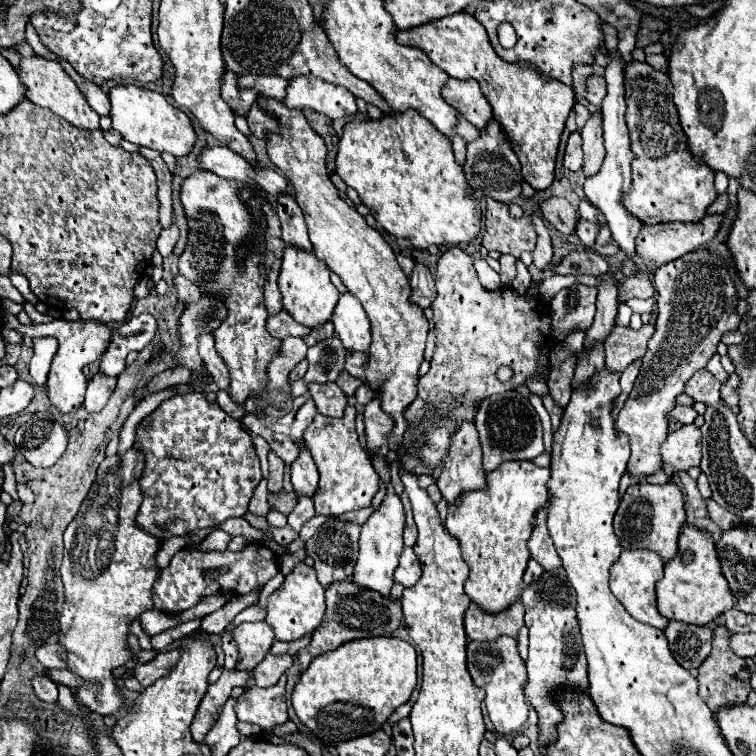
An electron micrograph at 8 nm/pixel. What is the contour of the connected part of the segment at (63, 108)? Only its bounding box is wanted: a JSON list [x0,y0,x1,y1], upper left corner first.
[20,56,100,130]

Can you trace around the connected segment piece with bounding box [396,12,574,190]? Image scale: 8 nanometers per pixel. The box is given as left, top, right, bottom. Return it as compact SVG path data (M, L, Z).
M456 12L452 16L444 16L438 20L432 20L424 26L416 26L412 30L398 30L396 28L396 40L406 46L416 46L422 52L428 54L428 58L442 68L446 74L458 80L476 80L490 102L494 110L494 120L502 126L504 134L508 136L514 152L518 154L522 162L522 176L524 180L534 188L534 190L546 190L552 180L554 180L554 164L556 164L556 154L558 154L558 142L564 130L564 122L574 106L574 90L562 82L556 82L554 78L546 78L540 74L540 70L534 70L530 64L518 64L504 62L492 48L488 34L484 26L468 12Z

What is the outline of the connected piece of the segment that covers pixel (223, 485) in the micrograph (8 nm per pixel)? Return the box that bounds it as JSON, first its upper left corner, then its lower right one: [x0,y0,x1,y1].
[134,392,260,538]

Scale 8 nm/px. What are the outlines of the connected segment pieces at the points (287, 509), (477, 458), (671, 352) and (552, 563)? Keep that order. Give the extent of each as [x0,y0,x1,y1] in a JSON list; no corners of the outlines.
[[268,492,298,516],[436,422,486,504],[616,248,740,478],[528,506,562,570]]

